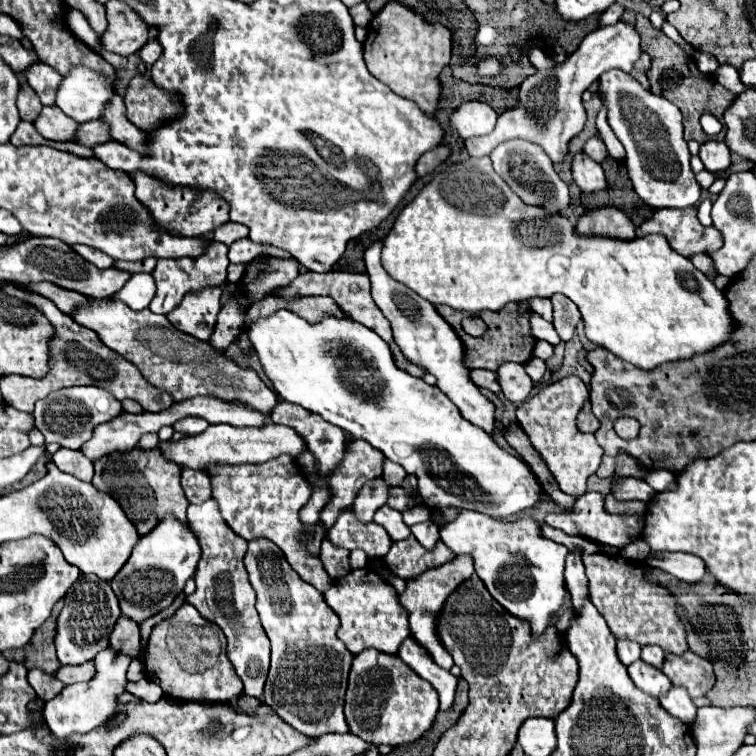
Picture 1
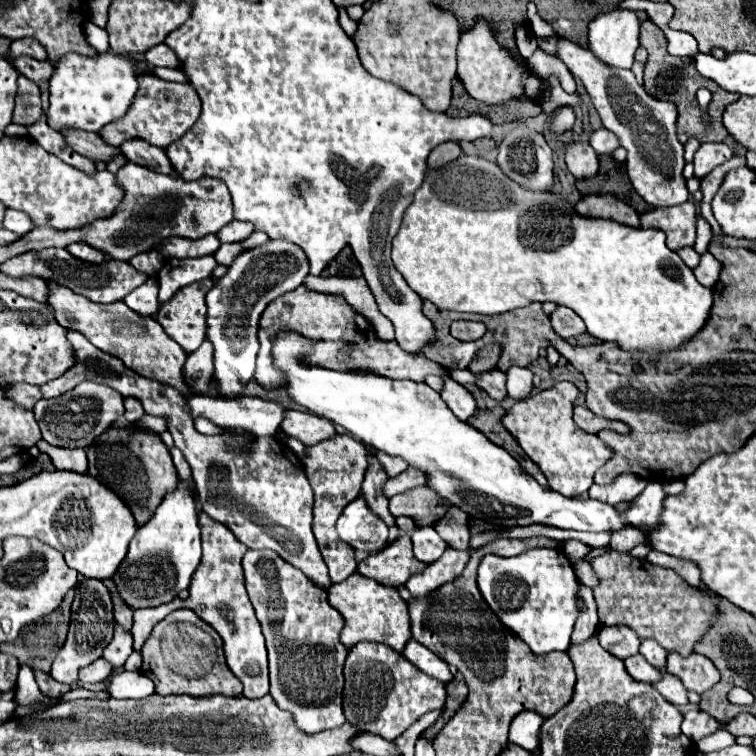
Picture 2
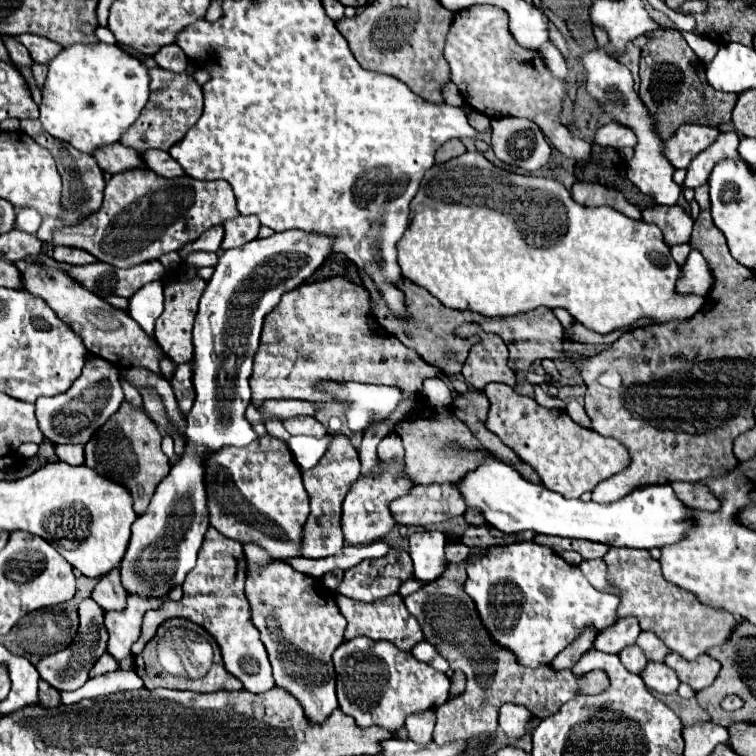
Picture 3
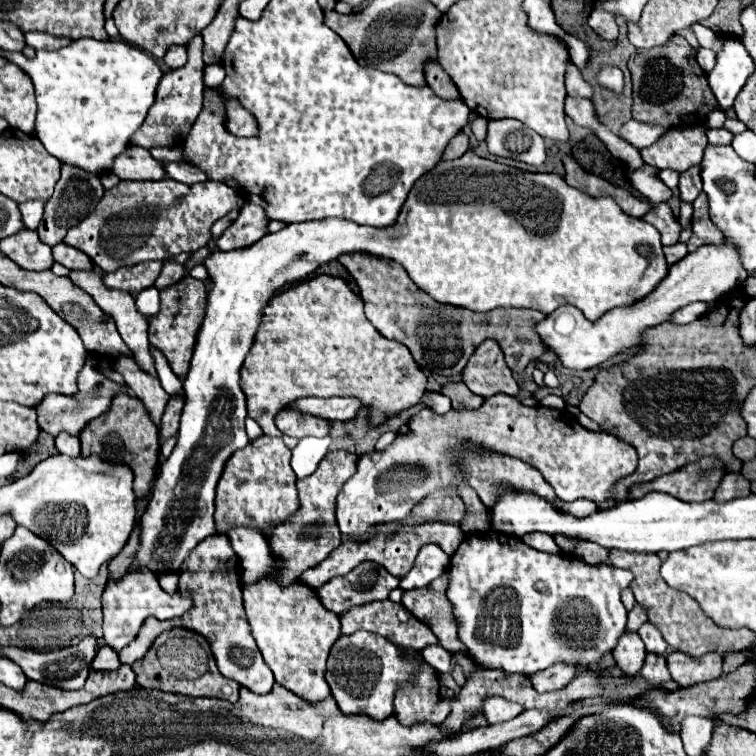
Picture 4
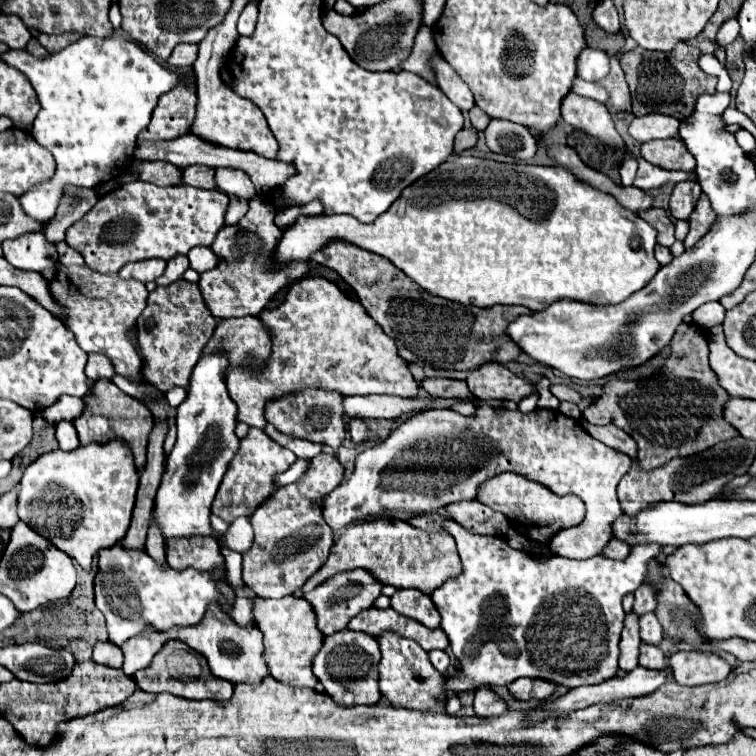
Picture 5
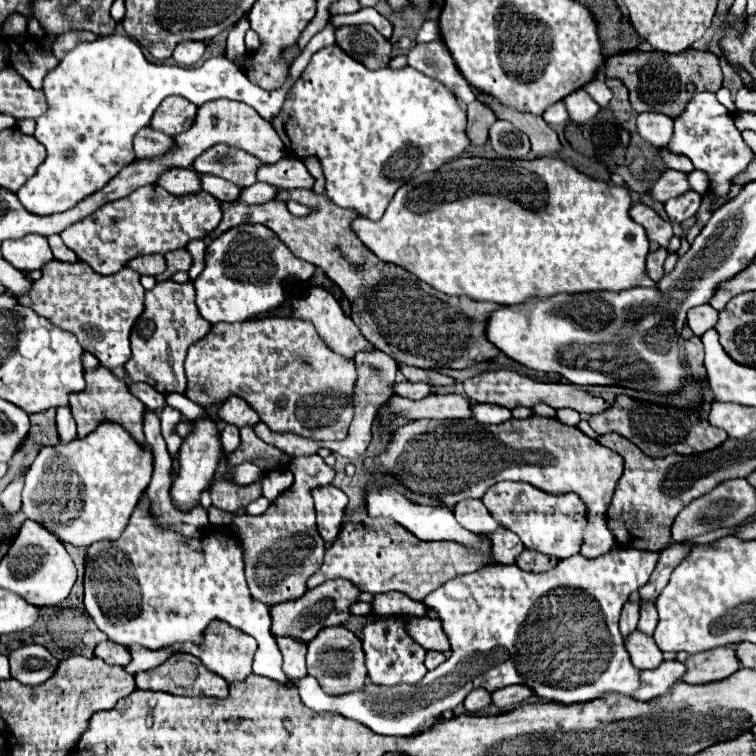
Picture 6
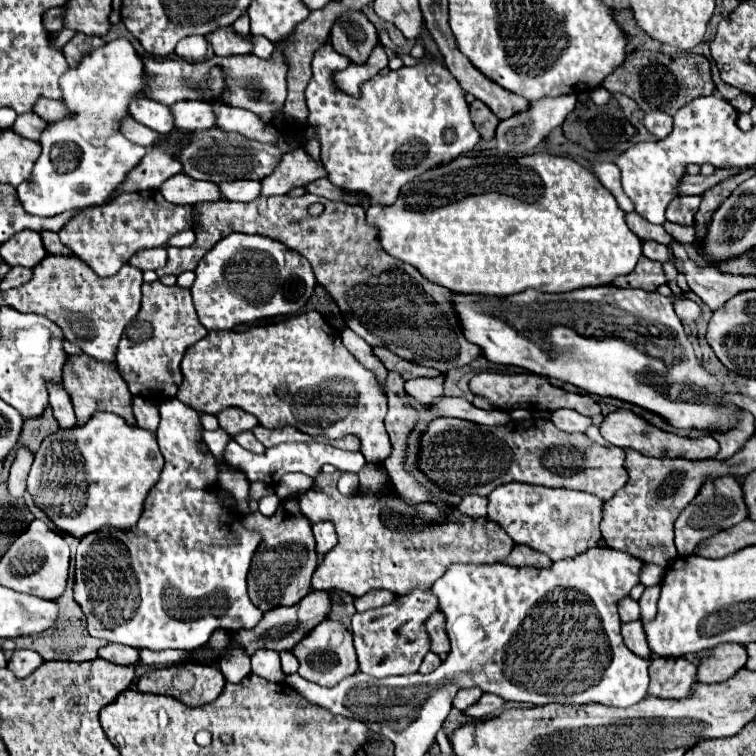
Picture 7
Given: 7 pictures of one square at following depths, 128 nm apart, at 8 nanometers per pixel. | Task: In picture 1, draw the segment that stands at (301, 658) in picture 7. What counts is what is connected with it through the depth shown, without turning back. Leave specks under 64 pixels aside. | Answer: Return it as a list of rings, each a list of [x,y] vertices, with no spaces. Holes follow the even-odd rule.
[[[366,648],[352,660],[344,706],[350,732],[370,744],[404,746],[418,740],[438,714],[438,692],[424,678],[416,676],[396,654]]]

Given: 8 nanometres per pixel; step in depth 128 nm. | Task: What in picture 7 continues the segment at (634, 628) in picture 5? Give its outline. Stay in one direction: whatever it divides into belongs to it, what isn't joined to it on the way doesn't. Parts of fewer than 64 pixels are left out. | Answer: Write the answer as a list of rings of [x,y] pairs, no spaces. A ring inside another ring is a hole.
[[[630,596],[622,598],[620,604],[618,604],[618,614],[620,614],[620,620],[622,622],[632,622],[632,620],[638,620],[640,618],[640,606],[636,600],[632,600]]]

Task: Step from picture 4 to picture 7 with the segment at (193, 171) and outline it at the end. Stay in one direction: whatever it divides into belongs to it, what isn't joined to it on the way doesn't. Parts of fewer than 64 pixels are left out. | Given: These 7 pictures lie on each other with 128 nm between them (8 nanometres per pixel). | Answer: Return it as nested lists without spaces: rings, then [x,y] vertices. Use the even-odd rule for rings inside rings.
[[[236,180],[236,182],[224,182],[220,184],[222,196],[226,200],[236,202],[252,202],[260,196],[260,182],[254,180]]]

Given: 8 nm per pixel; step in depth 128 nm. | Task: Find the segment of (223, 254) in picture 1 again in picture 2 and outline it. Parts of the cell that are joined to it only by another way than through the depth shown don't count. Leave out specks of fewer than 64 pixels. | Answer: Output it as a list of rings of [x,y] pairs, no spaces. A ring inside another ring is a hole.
[[[202,256],[196,260],[166,260],[164,268],[158,272],[160,304],[170,300],[180,288],[210,278],[214,268],[216,268],[214,256]]]

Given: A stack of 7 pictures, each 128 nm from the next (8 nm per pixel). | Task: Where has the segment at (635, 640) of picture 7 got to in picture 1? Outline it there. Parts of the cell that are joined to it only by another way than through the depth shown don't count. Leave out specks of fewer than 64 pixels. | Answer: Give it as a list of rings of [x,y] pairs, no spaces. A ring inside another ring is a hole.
[[[672,686],[664,696],[660,696],[660,704],[684,724],[692,724],[696,718],[696,706],[692,704],[688,692],[680,686]]]

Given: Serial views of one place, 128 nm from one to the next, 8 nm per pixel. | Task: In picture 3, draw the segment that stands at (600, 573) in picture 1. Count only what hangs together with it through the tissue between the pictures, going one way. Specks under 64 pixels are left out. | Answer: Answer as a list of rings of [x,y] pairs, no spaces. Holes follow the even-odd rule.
[[[610,548],[604,562],[608,564],[608,582],[622,592],[618,616],[636,616],[642,630],[654,632],[670,650],[678,652],[686,660],[694,660],[696,656],[708,652],[708,648],[720,646],[732,634],[736,624],[740,624],[736,616],[704,606],[694,594],[666,582],[660,562],[654,560],[648,550]]]

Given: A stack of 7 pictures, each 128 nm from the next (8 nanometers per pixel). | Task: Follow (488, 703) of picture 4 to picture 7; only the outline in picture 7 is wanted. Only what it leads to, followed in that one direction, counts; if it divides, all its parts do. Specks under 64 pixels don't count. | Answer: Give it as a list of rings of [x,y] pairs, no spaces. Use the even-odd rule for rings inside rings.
[[[464,688],[464,690],[458,690],[458,696],[452,700],[452,706],[458,708],[458,710],[466,710],[468,706],[476,704],[476,700],[482,696],[480,688]]]

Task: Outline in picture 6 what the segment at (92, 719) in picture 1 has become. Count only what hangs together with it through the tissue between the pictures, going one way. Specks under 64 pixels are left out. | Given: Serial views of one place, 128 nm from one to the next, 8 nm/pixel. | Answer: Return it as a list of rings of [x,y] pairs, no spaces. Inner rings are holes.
[[[144,494],[144,496],[140,498],[140,502],[138,502],[138,506],[136,506],[136,510],[134,510],[134,514],[132,514],[132,518],[130,518],[128,528],[124,530],[124,534],[122,534],[118,540],[100,540],[100,542],[90,544],[90,546],[86,548],[84,608],[86,608],[86,612],[90,614],[90,618],[96,622],[98,630],[102,630],[112,642],[122,644],[122,646],[134,646],[134,644],[138,644],[138,646],[144,646],[144,648],[150,648],[150,650],[168,648],[168,646],[172,646],[172,644],[176,644],[176,642],[200,644],[200,640],[204,638],[204,630],[206,630],[206,626],[208,626],[212,620],[228,622],[230,626],[234,626],[234,628],[242,630],[244,634],[256,638],[258,649],[254,655],[252,672],[254,672],[254,674],[260,674],[260,676],[268,676],[270,680],[276,680],[276,682],[288,682],[288,678],[284,676],[282,670],[283,658],[280,656],[280,650],[276,648],[276,640],[274,640],[272,634],[270,634],[270,610],[268,610],[266,604],[260,604],[258,600],[252,600],[250,590],[248,590],[248,586],[246,586],[246,578],[244,578],[244,556],[242,556],[242,552],[244,552],[244,546],[242,546],[234,536],[230,536],[226,544],[220,544],[218,538],[214,538],[212,534],[202,536],[202,538],[184,538],[184,536],[176,534],[174,530],[164,530],[164,528],[158,524],[158,520],[154,518],[154,514],[152,514],[152,500]]]

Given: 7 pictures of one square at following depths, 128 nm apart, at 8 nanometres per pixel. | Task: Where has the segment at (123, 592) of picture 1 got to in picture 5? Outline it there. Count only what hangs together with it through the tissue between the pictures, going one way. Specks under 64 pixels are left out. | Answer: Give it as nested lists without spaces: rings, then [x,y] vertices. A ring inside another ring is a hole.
[[[454,154],[436,170],[404,188],[388,212],[380,214],[372,224],[364,224],[348,214],[300,216],[290,230],[284,230],[276,248],[276,264],[308,260],[312,252],[336,238],[388,258],[426,292],[478,308],[520,304],[538,310],[560,298],[618,304],[644,288],[660,268],[654,258],[656,230],[620,206],[614,196],[576,180],[566,168],[502,164]],[[192,248],[192,252],[188,252],[190,258],[190,268],[196,272],[206,272],[212,270],[218,264],[218,258],[214,256],[214,252],[210,248]],[[224,352],[208,354],[200,358],[200,362],[194,366],[192,378],[190,378],[190,388],[188,388],[188,398],[178,406],[178,440],[168,456],[168,468],[166,474],[162,476],[162,484],[156,494],[156,508],[154,514],[158,518],[158,524],[164,532],[166,538],[170,536],[194,536],[194,534],[210,534],[210,506],[214,500],[214,494],[222,482],[222,476],[234,458],[238,450],[238,438],[234,434],[236,426],[236,404],[230,400],[228,390],[226,390],[226,380],[224,372],[228,368],[228,356]],[[246,517],[234,520],[228,528],[228,536],[224,538],[228,548],[232,548],[236,552],[246,552],[252,546],[252,540],[254,540],[252,526]]]

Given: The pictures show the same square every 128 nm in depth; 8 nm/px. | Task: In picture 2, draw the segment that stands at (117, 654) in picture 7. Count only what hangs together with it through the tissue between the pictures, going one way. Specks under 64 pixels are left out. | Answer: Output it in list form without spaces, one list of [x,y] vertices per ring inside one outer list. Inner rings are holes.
[[[104,658],[92,662],[88,668],[82,668],[80,670],[80,680],[84,684],[94,684],[94,682],[102,682],[104,678],[110,676],[110,672],[114,670],[112,664],[108,664]]]

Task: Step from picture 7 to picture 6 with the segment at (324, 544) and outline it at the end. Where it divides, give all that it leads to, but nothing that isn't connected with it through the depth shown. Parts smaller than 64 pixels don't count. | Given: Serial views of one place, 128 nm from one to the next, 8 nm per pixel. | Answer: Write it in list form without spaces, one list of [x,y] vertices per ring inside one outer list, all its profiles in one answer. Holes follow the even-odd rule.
[[[328,484],[320,488],[312,488],[312,498],[316,504],[318,532],[324,538],[324,542],[330,542],[338,536],[344,510],[348,506],[348,496],[342,490]]]

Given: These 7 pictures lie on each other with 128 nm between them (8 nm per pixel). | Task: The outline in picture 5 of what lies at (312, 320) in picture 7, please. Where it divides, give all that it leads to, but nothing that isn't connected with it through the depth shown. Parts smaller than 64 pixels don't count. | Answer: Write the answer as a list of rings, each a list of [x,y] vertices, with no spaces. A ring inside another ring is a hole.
[[[256,316],[244,318],[228,318],[220,320],[210,342],[204,346],[202,354],[212,354],[216,350],[224,350],[230,360],[228,368],[236,368],[248,364],[252,368],[260,368],[272,352],[272,334],[268,326]],[[300,388],[292,394],[284,394],[280,398],[268,400],[264,414],[266,414],[266,420],[272,426],[276,426],[276,430],[280,430],[282,434],[338,448],[342,446],[344,434],[346,434],[342,400],[344,396],[340,392],[332,392],[324,388]]]

